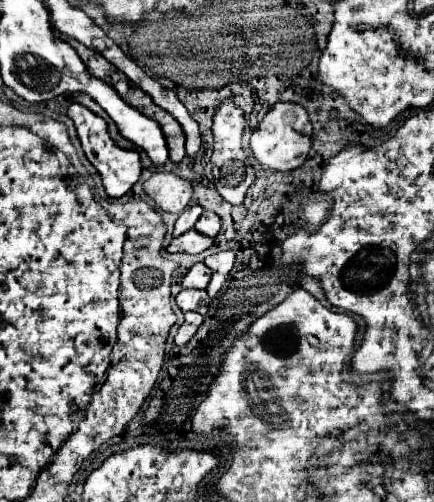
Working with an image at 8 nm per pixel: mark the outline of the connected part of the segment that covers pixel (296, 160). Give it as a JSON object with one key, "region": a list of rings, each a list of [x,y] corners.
{"region":[[[277,102],[267,112],[267,116],[257,126],[257,130],[253,132],[251,150],[253,150],[253,156],[265,168],[279,170],[279,172],[295,170],[307,160],[307,154],[311,148],[311,134],[313,134],[313,126],[311,126],[311,120],[307,116],[307,110],[303,106],[291,104],[291,102]]]}

